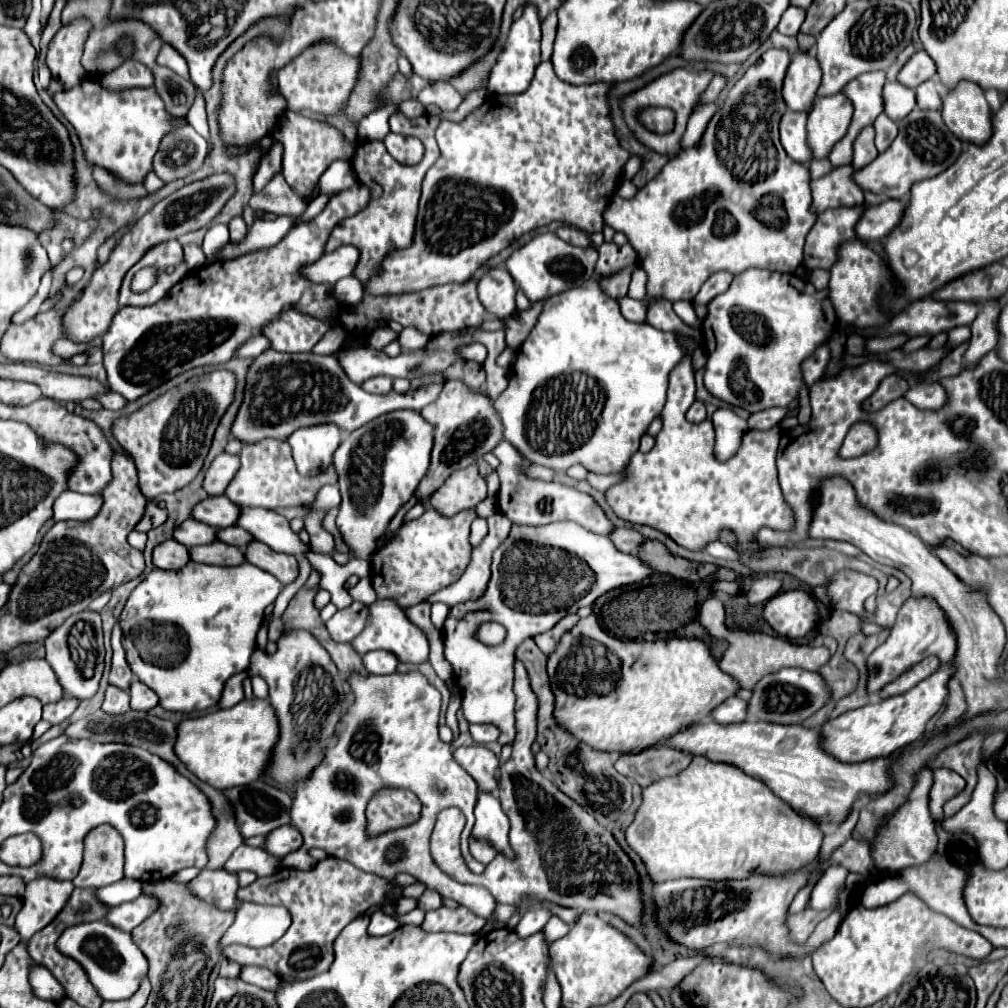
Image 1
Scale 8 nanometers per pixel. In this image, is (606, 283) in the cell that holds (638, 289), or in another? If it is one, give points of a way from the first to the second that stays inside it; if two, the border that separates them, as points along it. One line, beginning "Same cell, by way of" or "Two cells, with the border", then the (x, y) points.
Two cells, with the border (628, 297), (629, 285), (632, 280), (632, 272), (634, 271), (635, 265)

